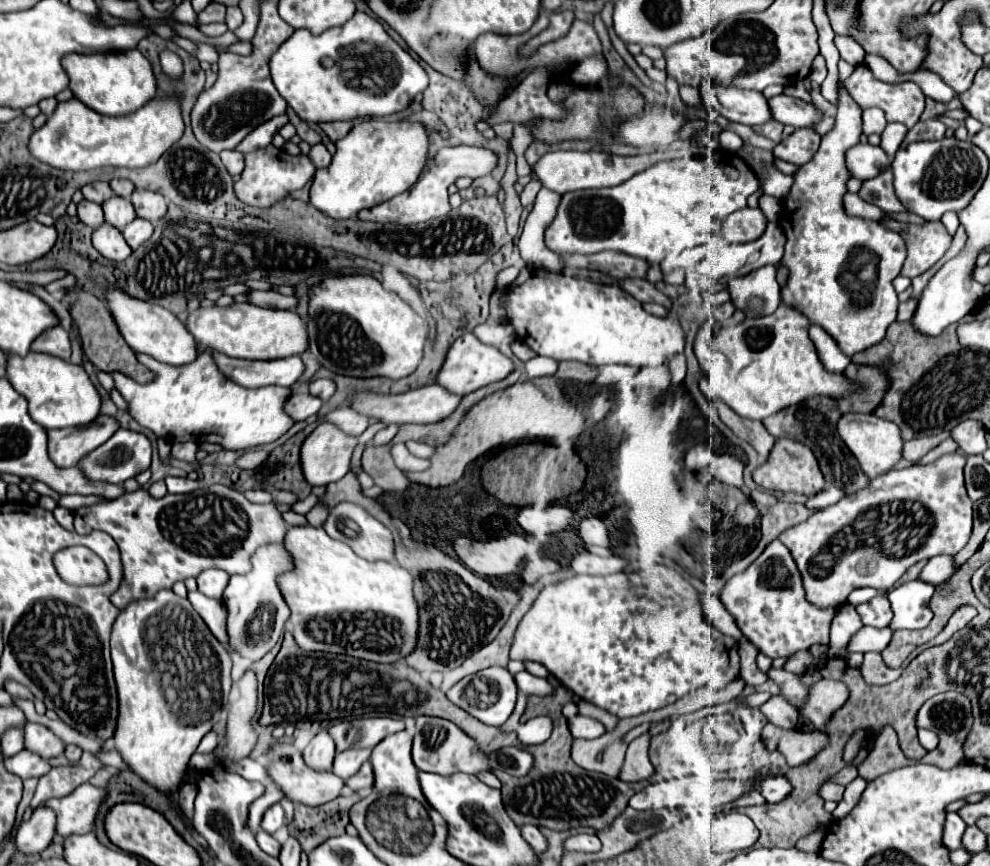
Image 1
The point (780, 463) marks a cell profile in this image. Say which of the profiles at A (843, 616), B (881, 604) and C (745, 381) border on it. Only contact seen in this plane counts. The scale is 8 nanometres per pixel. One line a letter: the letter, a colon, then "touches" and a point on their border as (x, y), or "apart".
A: apart
B: apart
C: apart

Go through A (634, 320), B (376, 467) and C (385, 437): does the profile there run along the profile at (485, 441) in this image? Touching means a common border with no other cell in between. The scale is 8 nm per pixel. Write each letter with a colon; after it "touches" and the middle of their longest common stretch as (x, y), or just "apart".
A: touches (578, 361)
B: touches (406, 477)
C: apart

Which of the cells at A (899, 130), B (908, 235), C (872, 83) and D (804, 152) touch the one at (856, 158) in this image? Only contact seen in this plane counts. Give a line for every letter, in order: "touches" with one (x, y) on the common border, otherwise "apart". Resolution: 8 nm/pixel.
A: touches (884, 151)
B: apart
C: apart
D: apart

